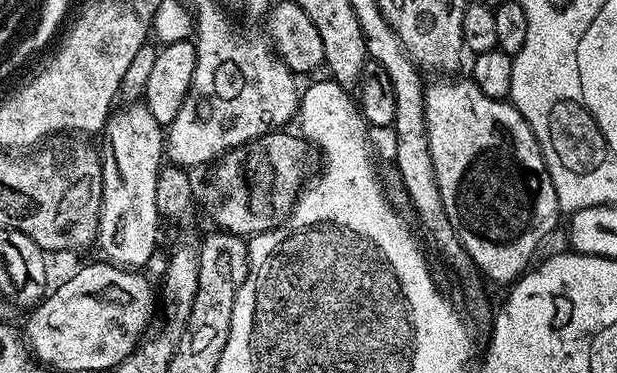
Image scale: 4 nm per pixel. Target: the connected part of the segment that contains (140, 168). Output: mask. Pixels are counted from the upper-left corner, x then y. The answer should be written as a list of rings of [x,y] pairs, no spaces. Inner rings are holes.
[[[129,103],[125,107],[110,116],[103,130],[103,137],[109,140],[113,165],[104,166],[96,244],[101,245],[100,256],[104,260],[137,271],[148,266],[151,255],[159,249],[157,232],[163,226],[163,218],[155,207],[155,183],[161,174],[166,134],[143,103]]]

